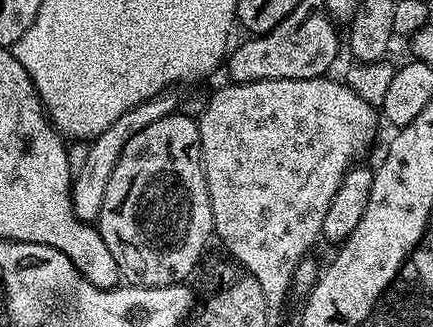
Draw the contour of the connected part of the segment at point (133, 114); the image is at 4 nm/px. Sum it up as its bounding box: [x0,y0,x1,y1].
[72,96,178,224]

